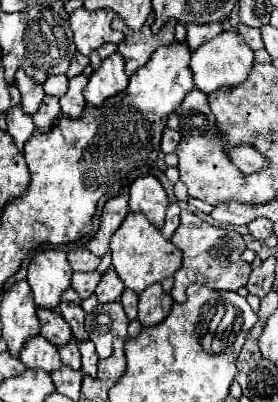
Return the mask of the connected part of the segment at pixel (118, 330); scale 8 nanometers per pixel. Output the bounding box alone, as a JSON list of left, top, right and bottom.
[85,302,127,358]

